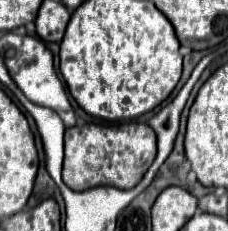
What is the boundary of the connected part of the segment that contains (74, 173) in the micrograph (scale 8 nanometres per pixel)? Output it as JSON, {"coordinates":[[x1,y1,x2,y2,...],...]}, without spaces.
{"coordinates":[[143,122,117,124,85,124,65,130,63,182,71,190,87,190,95,186,115,186,129,190,151,166,157,154,155,132]]}

